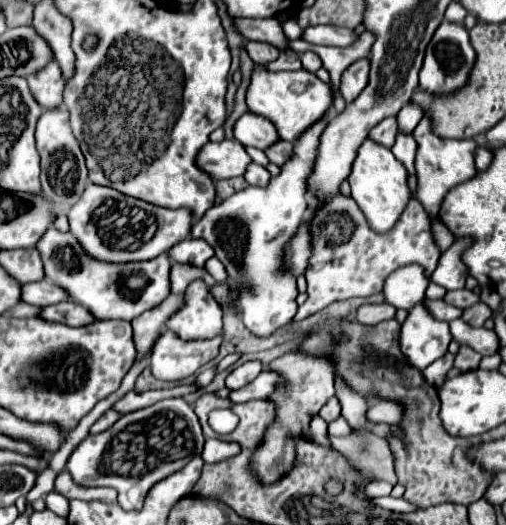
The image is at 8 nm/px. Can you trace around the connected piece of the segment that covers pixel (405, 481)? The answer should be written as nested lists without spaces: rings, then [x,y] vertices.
[[[396,318],[384,320],[374,326],[364,326],[360,322],[336,320],[324,326],[318,326],[302,336],[298,344],[298,352],[304,354],[334,354],[336,376],[340,376],[354,392],[362,394],[368,402],[372,396],[380,400],[394,400],[402,404],[402,440],[388,438],[390,450],[394,454],[394,470],[398,476],[398,484],[406,488],[404,498],[408,502],[418,504],[420,508],[430,508],[436,504],[452,502],[452,504],[472,504],[480,500],[490,484],[490,472],[480,470],[472,462],[466,462],[464,450],[480,444],[480,436],[458,438],[450,436],[438,418],[440,402],[438,390],[430,386],[422,372],[414,366],[408,366],[406,356],[398,346],[400,322]]]

